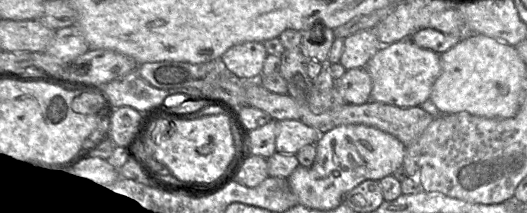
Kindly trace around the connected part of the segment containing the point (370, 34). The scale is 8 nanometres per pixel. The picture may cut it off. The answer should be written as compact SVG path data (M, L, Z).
M374 29L360 30L344 38L339 63L346 70L365 67L380 47Z

